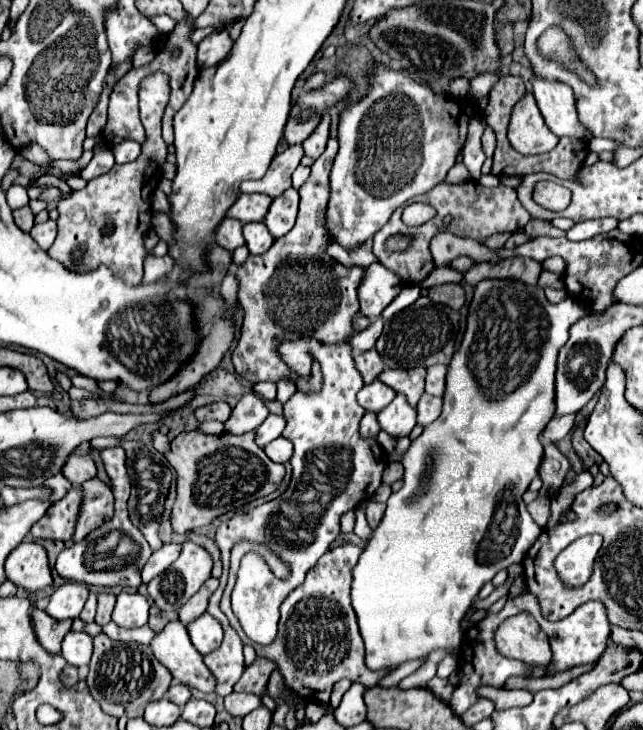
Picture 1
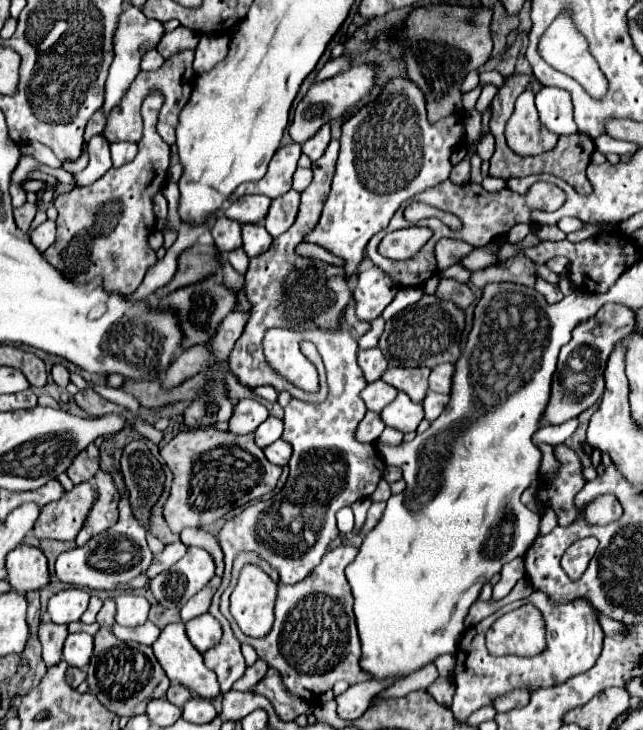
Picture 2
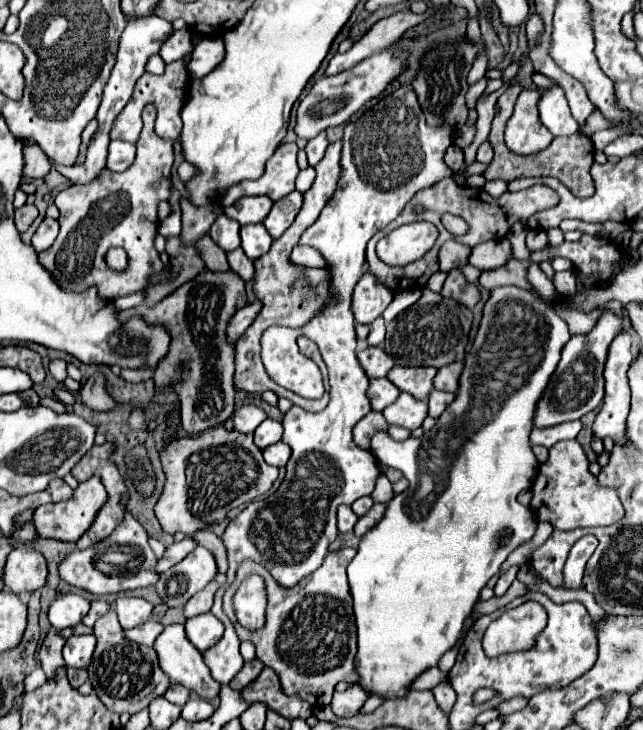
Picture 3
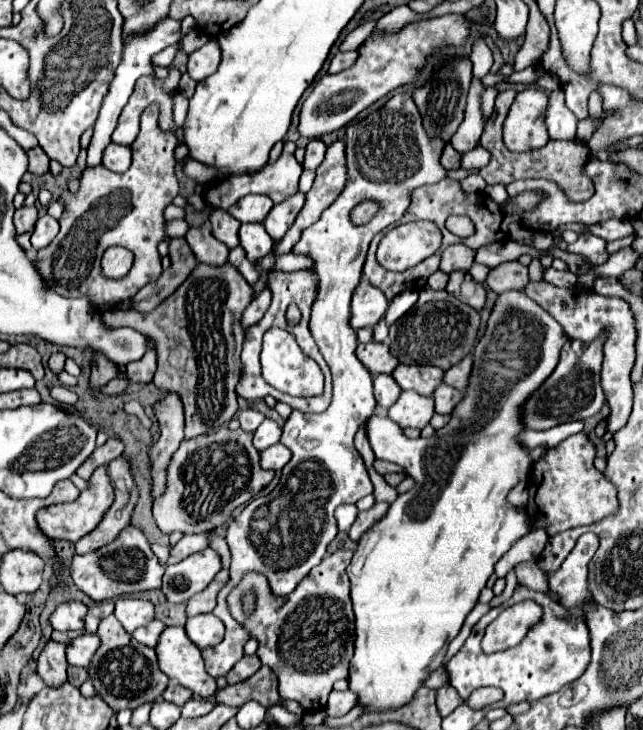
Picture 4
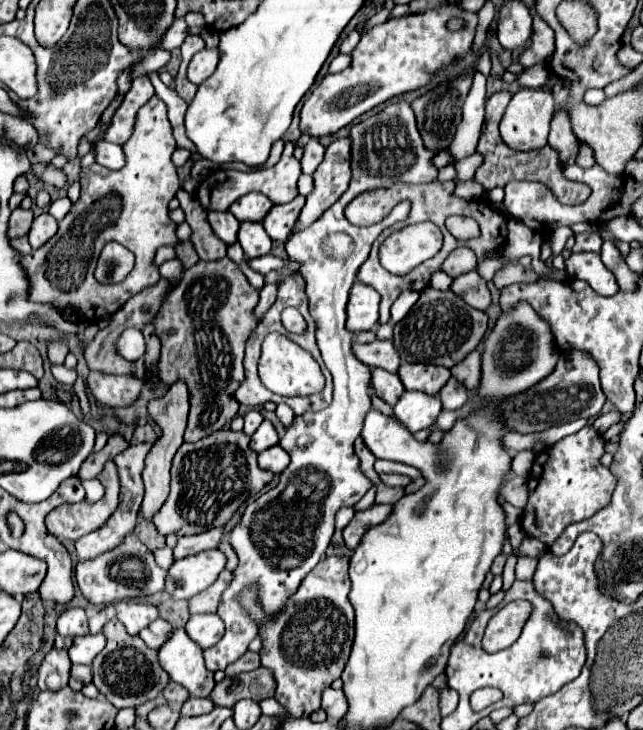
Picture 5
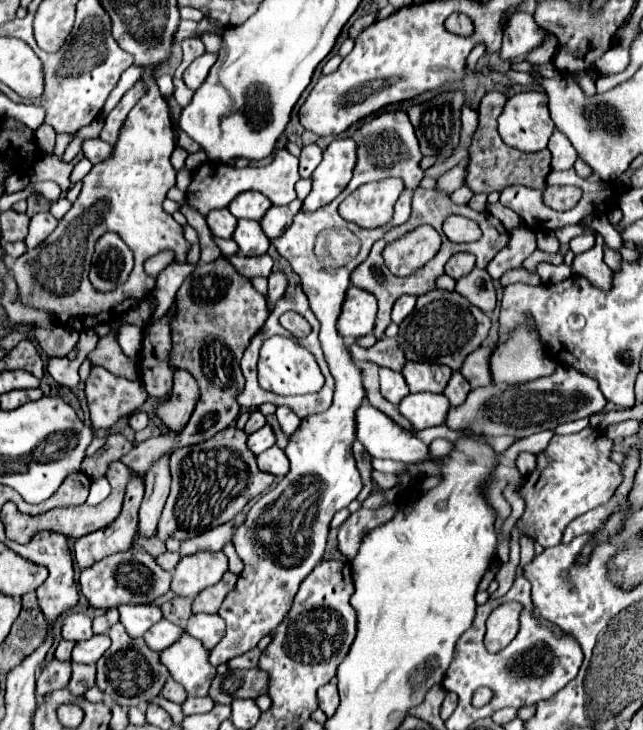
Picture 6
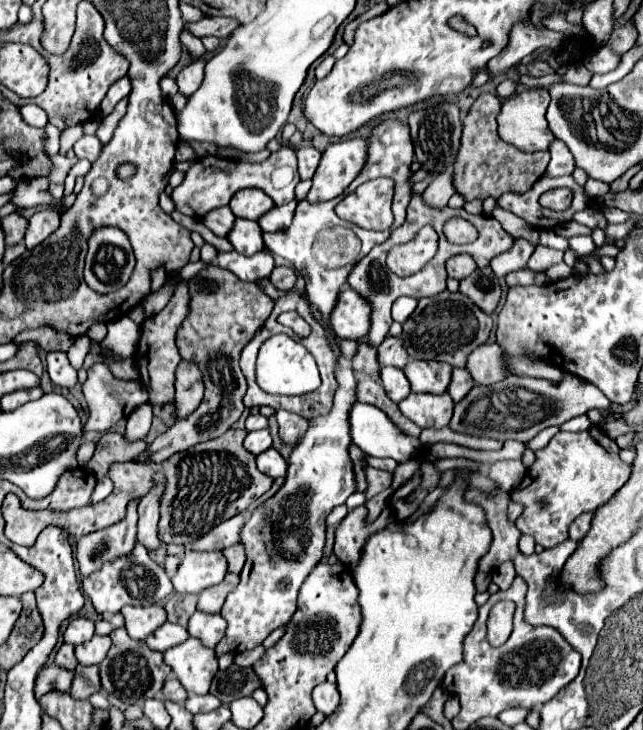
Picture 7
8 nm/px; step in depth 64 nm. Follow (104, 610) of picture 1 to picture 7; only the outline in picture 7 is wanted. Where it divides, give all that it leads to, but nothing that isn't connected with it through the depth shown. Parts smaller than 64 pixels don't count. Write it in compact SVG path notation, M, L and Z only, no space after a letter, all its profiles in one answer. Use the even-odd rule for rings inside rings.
M124 628L112 630L110 638L112 638L112 648L108 650L108 656L100 662L102 690L116 696L126 706L132 706L132 704L142 706L144 700L158 696L166 676L170 674L170 668L164 664L162 654L150 650L144 640L132 640Z

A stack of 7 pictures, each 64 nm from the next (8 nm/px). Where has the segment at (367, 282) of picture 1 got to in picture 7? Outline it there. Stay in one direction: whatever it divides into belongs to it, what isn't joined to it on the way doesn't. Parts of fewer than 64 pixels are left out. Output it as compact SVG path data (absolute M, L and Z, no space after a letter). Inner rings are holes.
M346 284L340 292L340 300L332 312L330 322L338 338L360 340L368 334L370 314L372 306L368 306L368 300L364 300L364 296Z

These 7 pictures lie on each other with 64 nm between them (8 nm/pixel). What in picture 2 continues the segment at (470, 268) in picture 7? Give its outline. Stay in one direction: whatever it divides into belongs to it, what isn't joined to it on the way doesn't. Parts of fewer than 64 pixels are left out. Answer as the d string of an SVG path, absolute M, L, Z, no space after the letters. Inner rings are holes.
M444 238L444 240L436 242L434 254L438 260L438 270L444 270L444 268L456 264L460 258L468 256L472 250L474 250L474 246L470 246L468 242L462 242L462 240Z

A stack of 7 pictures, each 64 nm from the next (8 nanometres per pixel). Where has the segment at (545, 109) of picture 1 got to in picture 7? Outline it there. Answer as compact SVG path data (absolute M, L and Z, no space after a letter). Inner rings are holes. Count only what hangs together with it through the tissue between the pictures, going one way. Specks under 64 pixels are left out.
M552 140L550 144L550 154L552 160L546 168L546 176L564 176L564 174L572 174L574 170L574 156L568 150L568 146L562 140Z

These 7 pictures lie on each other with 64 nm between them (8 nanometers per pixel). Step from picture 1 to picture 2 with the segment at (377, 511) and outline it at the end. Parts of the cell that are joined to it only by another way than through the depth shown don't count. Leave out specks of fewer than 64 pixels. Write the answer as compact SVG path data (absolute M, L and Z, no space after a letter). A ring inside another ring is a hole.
M378 502L378 504L372 504L372 506L370 506L370 510L368 510L368 518L366 518L366 524L364 524L364 528L362 528L362 534L366 534L368 530L372 530L372 528L378 524L378 520L382 518L384 508L386 508L386 502Z

